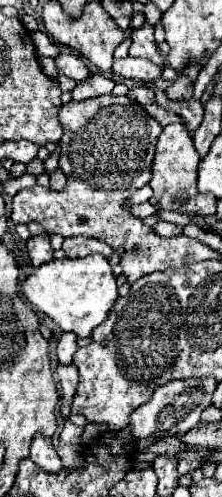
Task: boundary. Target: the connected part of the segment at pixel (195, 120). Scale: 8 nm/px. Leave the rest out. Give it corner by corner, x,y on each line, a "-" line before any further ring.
155,88
155,96
157,96
157,104
165,106
167,110
173,110
175,114
179,114
185,120
185,126
189,132
195,132
203,120
203,106
199,100
191,98
191,100
169,100
165,90

